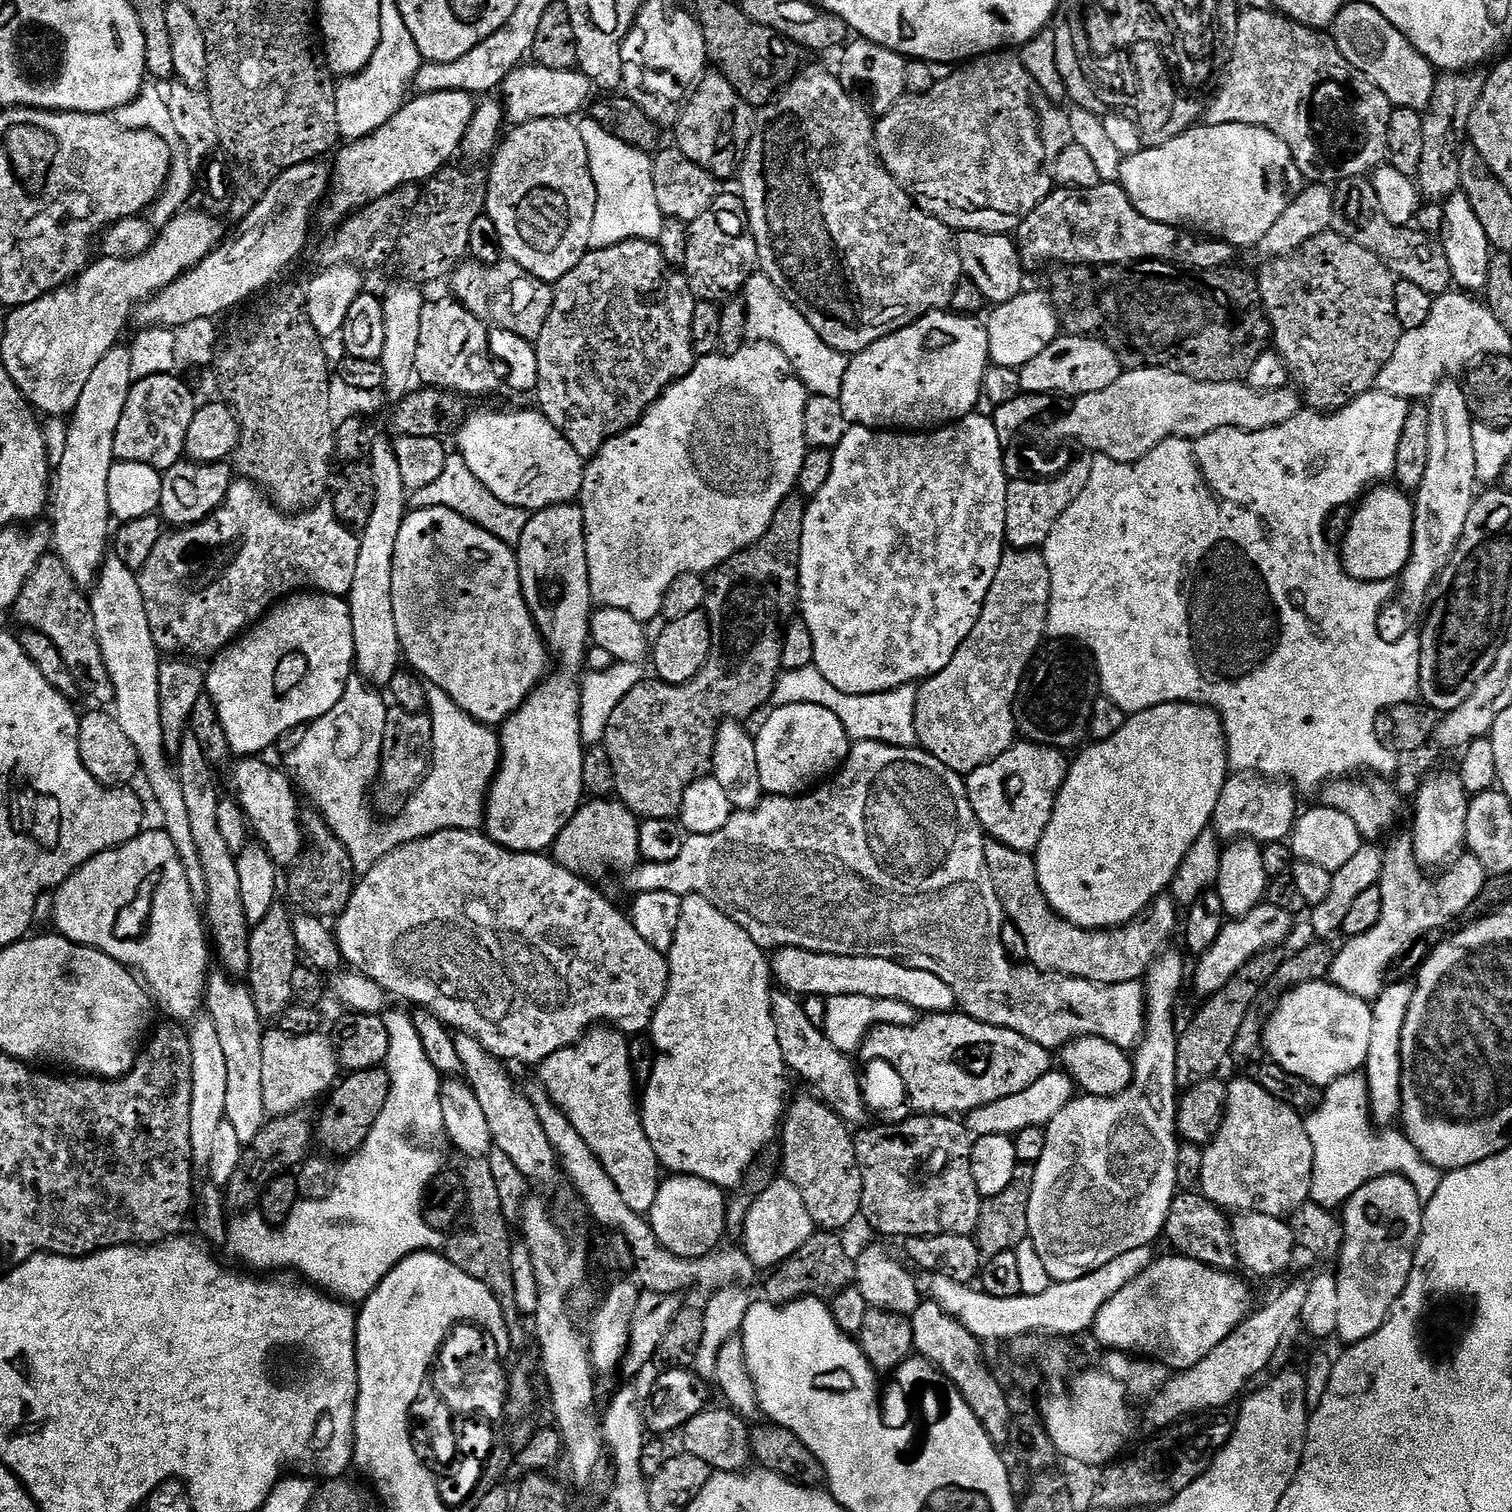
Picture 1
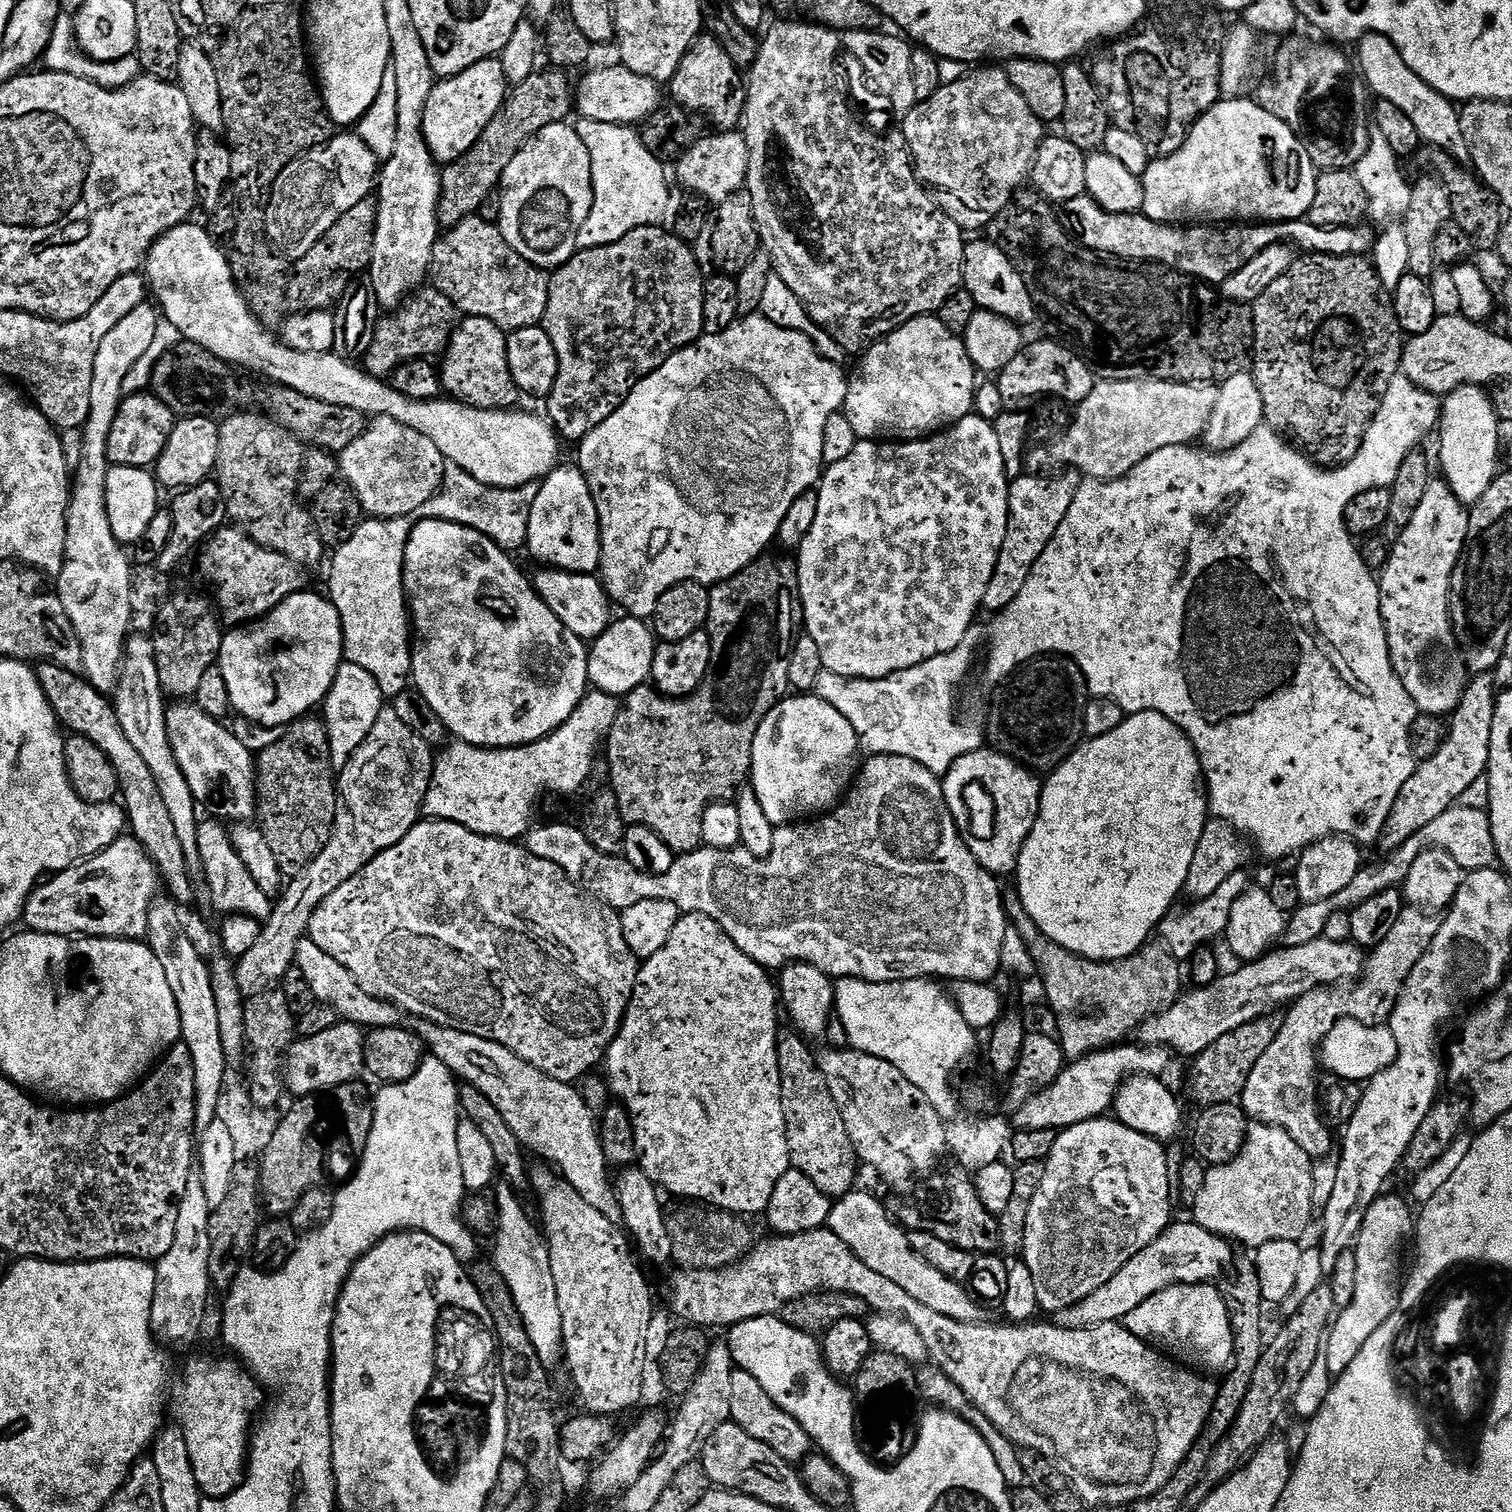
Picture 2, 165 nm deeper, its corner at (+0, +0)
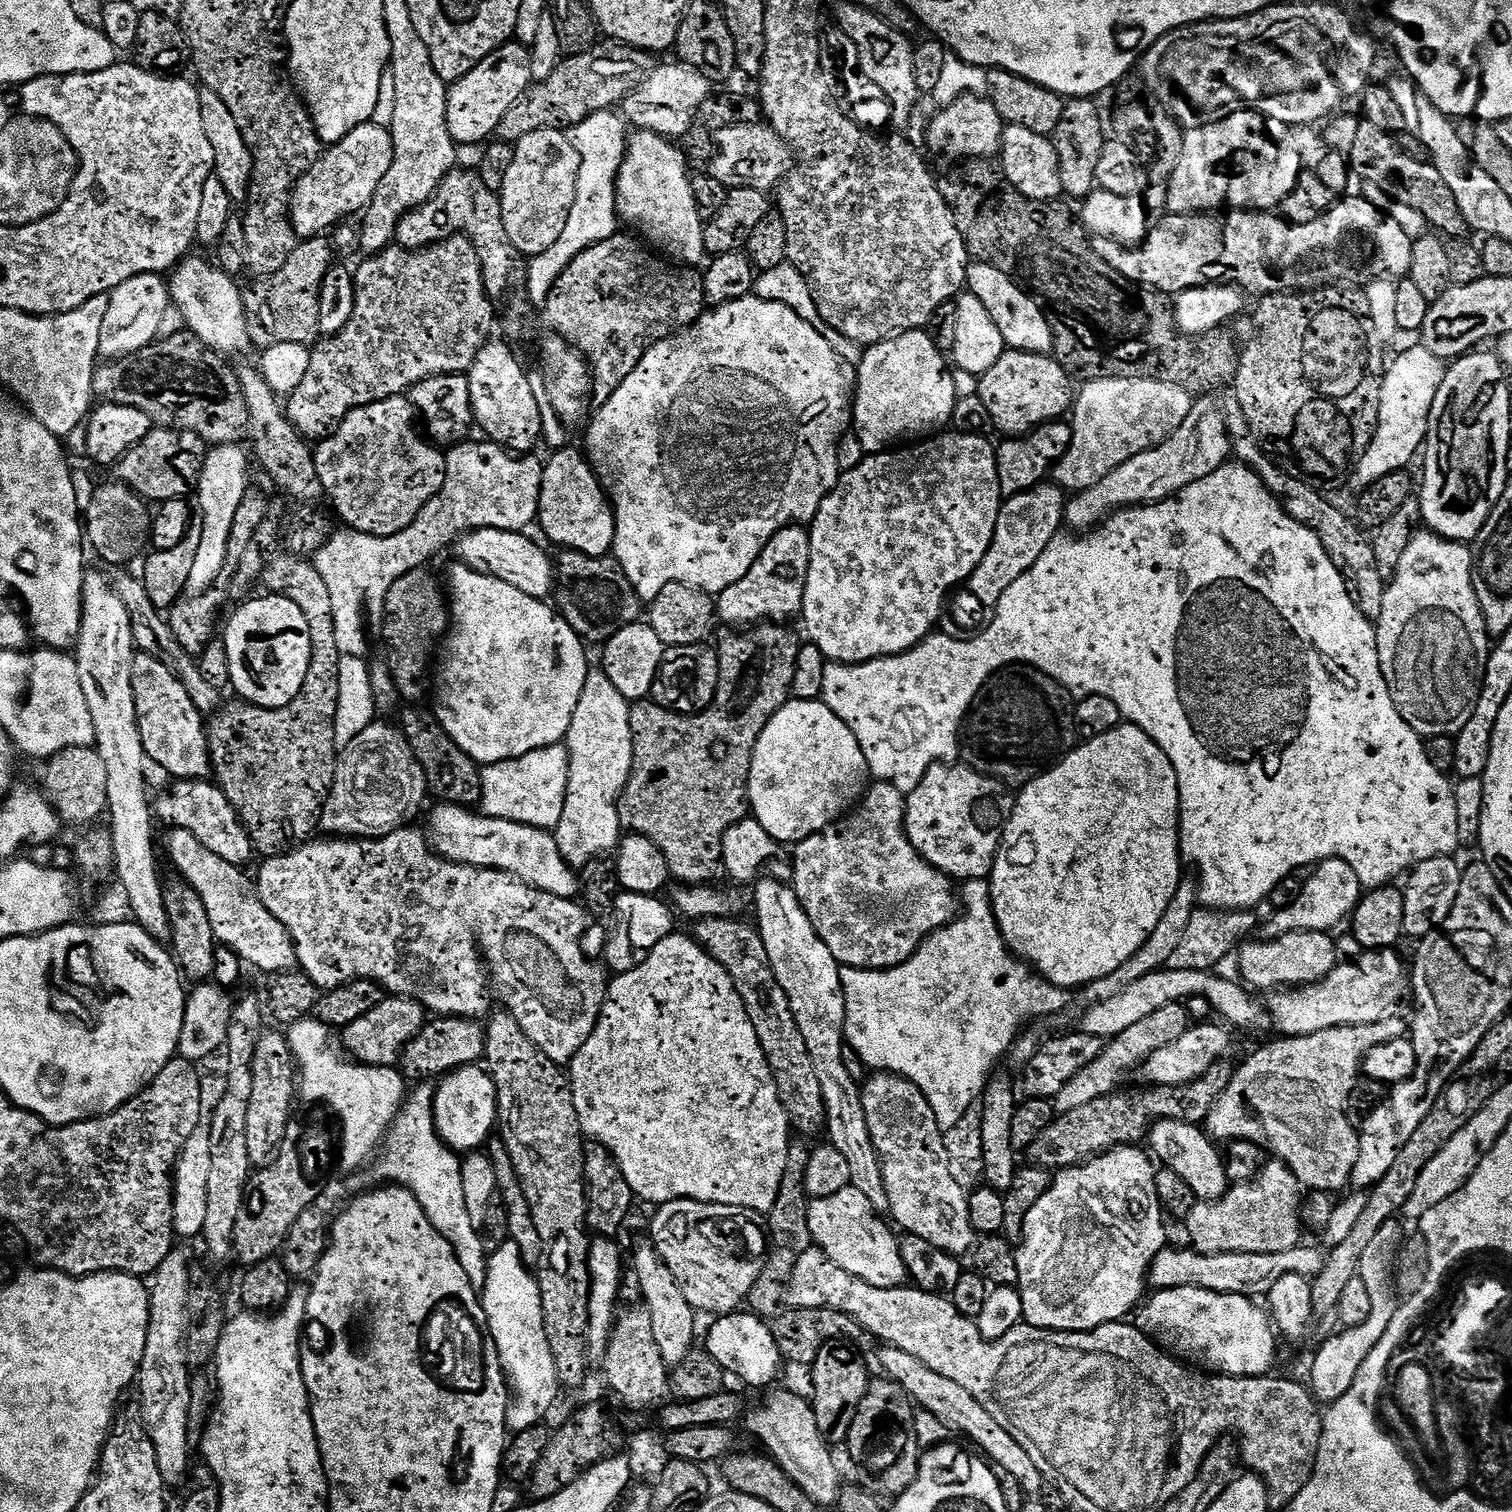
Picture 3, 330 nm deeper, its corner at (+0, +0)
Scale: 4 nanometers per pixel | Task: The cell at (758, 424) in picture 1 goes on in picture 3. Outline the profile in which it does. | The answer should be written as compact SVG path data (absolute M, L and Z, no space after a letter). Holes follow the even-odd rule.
M749 294L705 311L696 323L658 341L642 362L610 394L604 404L595 409L587 425L588 437L582 445L586 459L592 471L600 479L604 491L616 513L616 537L612 543L614 559L620 564L640 595L641 601L651 602L658 598L667 583L684 583L685 585L718 596L742 578L758 562L758 554L787 524L807 525L811 522L822 502L834 490L842 475L840 467L840 440L849 431L852 419L852 405L856 394L856 368L836 353L831 339L823 336L819 327L804 321L794 309L774 301L764 301L761 296Z

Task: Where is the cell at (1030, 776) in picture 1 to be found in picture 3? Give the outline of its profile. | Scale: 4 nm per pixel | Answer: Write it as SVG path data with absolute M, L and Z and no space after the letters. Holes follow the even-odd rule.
M937 762L928 767L926 774L920 780L919 786L907 793L904 809L904 829L908 835L908 841L920 851L920 856L925 862L927 864L933 864L937 870L946 873L953 881L983 880L991 877L992 868L996 865L996 852L1000 848L1000 840L1004 836L1004 827L1006 827L1009 818L1012 816L1014 796L1013 793L1008 793L1011 792L1009 785L1000 783L1000 781L993 778L993 776L984 776L981 772L975 772L974 769L967 766L955 768L956 766L957 765L952 762Z

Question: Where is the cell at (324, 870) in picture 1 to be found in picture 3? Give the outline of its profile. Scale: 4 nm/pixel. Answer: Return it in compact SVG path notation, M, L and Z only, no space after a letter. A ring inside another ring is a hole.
M291 552L279 553L267 561L261 583L271 595L290 598L306 614L311 638L310 670L306 670L306 682L300 693L281 708L260 708L247 702L225 703L211 717L207 730L208 755L214 776L216 772L215 783L229 799L230 806L239 813L240 823L247 828L255 851L267 858L290 852L301 844L309 843L317 835L324 806L332 793L336 777L338 745L334 722L338 710L338 666L341 654L337 645L330 591L311 559Z

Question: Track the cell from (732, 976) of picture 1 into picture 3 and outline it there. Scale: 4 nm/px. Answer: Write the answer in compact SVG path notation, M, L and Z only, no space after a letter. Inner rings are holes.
M673 934L662 938L662 942L658 942L658 946L648 952L647 958L637 968L611 977L608 996L604 1000L594 1034L586 1038L582 1050L578 1050L578 1054L570 1061L570 1083L574 1110L578 1110L580 1119L580 1131L589 1141L596 1141L612 1152L636 1198L649 1200L652 1206L688 1199L707 1206L721 1204L724 1208L744 1208L760 1214L767 1214L777 1202L792 1141L791 1120L782 1106L778 1086L772 1077L766 1054L758 1042L754 1022L750 1022L750 1014L746 1014L746 1006L730 974L691 935Z

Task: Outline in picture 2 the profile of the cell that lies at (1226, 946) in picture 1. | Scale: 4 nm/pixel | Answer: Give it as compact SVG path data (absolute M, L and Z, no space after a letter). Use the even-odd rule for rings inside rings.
M1463 806L1450 807L1434 822L1418 830L1401 848L1387 853L1381 864L1372 864L1369 868L1368 865L1361 867L1360 872L1354 874L1354 882L1350 882L1346 890L1338 890L1334 898L1326 898L1313 904L1301 903L1300 907L1287 917L1287 928L1282 937L1283 947L1306 946L1306 942L1319 940L1326 930L1326 922L1330 922L1334 914L1351 913L1352 909L1362 906L1362 902L1374 898L1374 894L1382 894L1391 888L1399 889L1410 874L1410 866L1414 866L1418 854L1422 854L1427 848L1437 848L1450 854L1450 858L1454 858L1454 862L1458 862L1458 866L1463 868L1465 873L1490 868L1497 863L1496 847L1487 811L1483 808L1470 810Z

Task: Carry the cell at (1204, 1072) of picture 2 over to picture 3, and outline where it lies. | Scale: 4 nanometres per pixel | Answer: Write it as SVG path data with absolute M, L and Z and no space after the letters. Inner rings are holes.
M1227 1059L1219 1060L1202 1078L1189 1084L1148 1086L1142 1092L1120 1090L1115 1094L1099 1096L1094 1102L1086 1102L1086 1106L1078 1106L1078 1110L1061 1112L1050 1126L1046 1126L1046 1130L1042 1130L1037 1141L1026 1149L1027 1163L1049 1170L1073 1168L1085 1164L1093 1156L1111 1152L1113 1148L1136 1146L1147 1141L1148 1133L1158 1120L1203 1125L1211 1117L1218 1098L1224 1096L1226 1086L1230 1086L1234 1068L1228 1063Z

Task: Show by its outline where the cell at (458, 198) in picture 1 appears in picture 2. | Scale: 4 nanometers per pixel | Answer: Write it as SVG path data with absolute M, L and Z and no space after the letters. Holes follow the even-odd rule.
M543 70L528 76L526 82L515 85L504 97L504 107L490 118L490 126L482 130L480 140L474 142L466 154L462 154L447 165L440 174L440 201L436 206L439 223L451 230L461 224L467 216L479 213L484 199L500 187L500 177L506 166L522 150L530 138L534 138L543 128L551 124L567 121L570 112L570 97L574 92L573 81L568 81L569 73L564 70Z

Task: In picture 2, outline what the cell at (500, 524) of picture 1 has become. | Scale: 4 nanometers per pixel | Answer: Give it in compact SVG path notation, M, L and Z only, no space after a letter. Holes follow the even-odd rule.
M452 475L445 477L441 489L426 506L418 506L417 510L396 519L361 521L352 536L333 553L328 598L338 610L343 628L343 661L366 670L378 683L381 697L388 700L407 691L412 673L412 632L403 580L406 542L414 525L422 520L467 524L505 550L523 549L528 539L527 511L536 496L535 487L488 490L480 499L481 489L472 477Z

